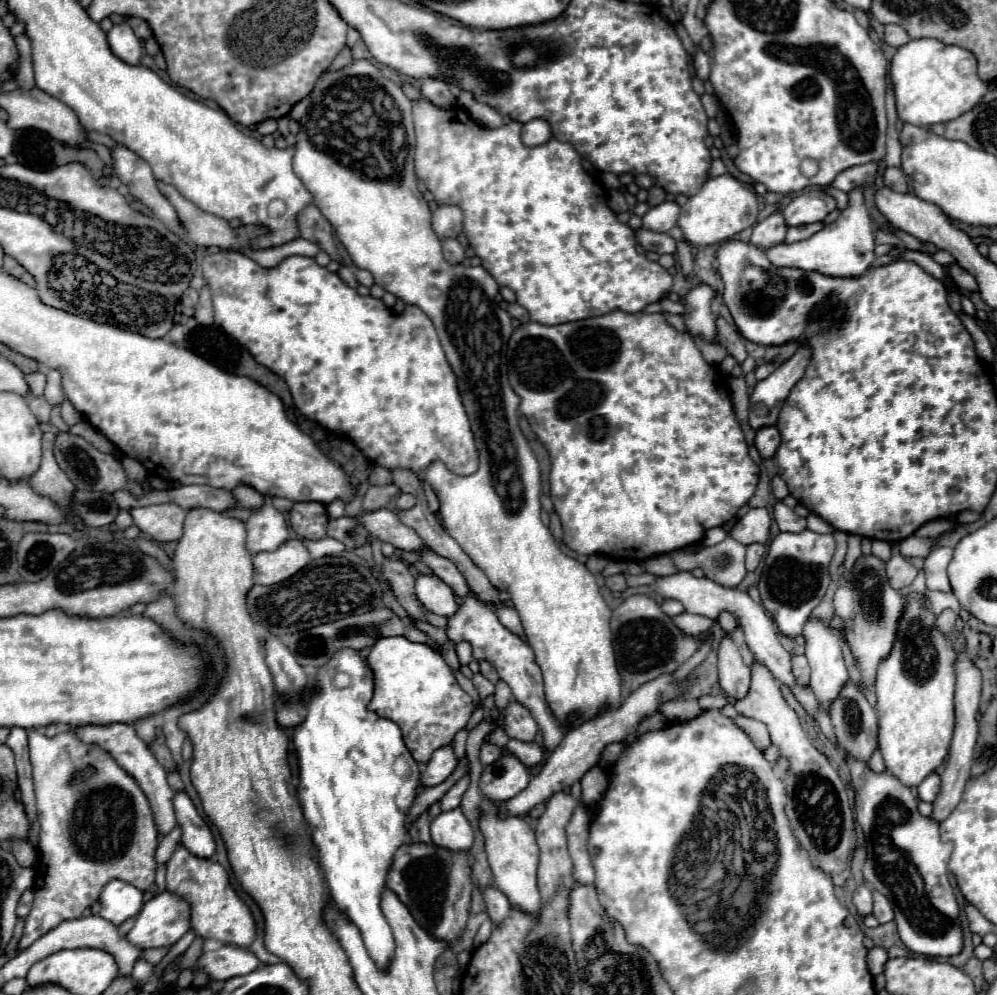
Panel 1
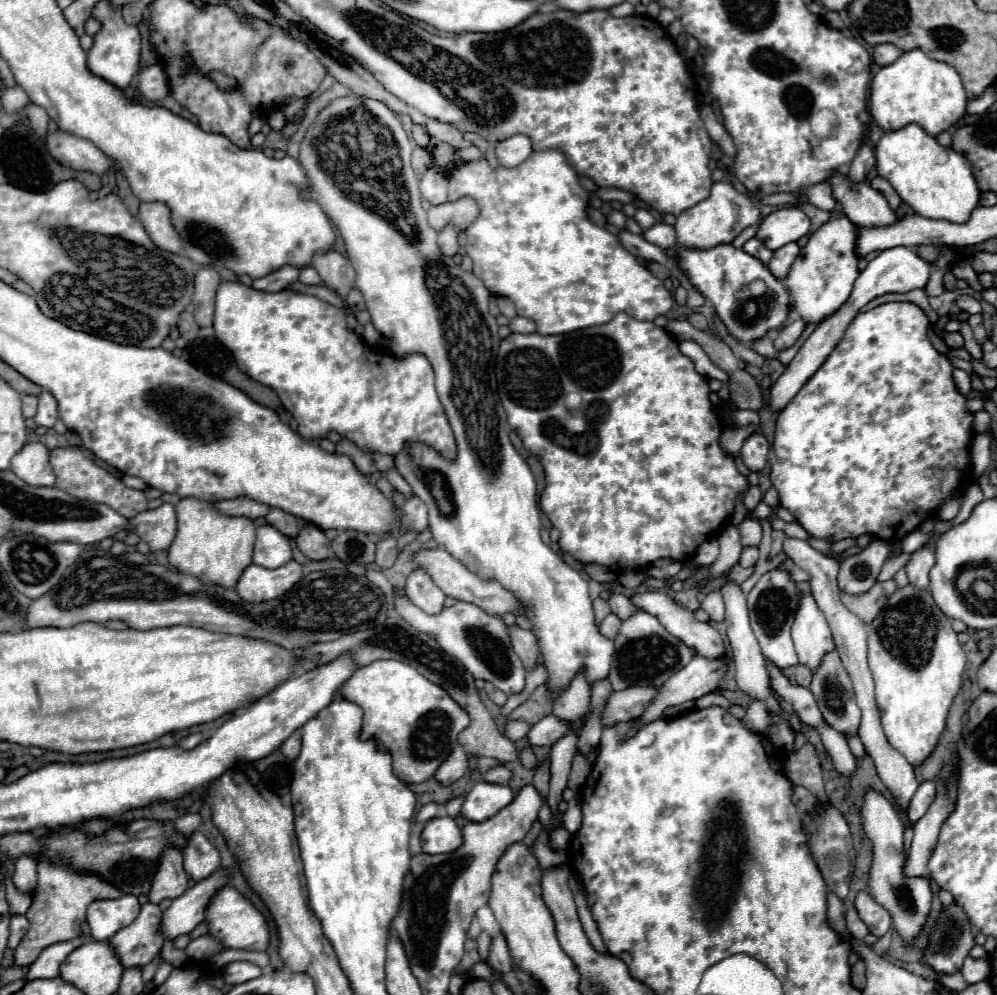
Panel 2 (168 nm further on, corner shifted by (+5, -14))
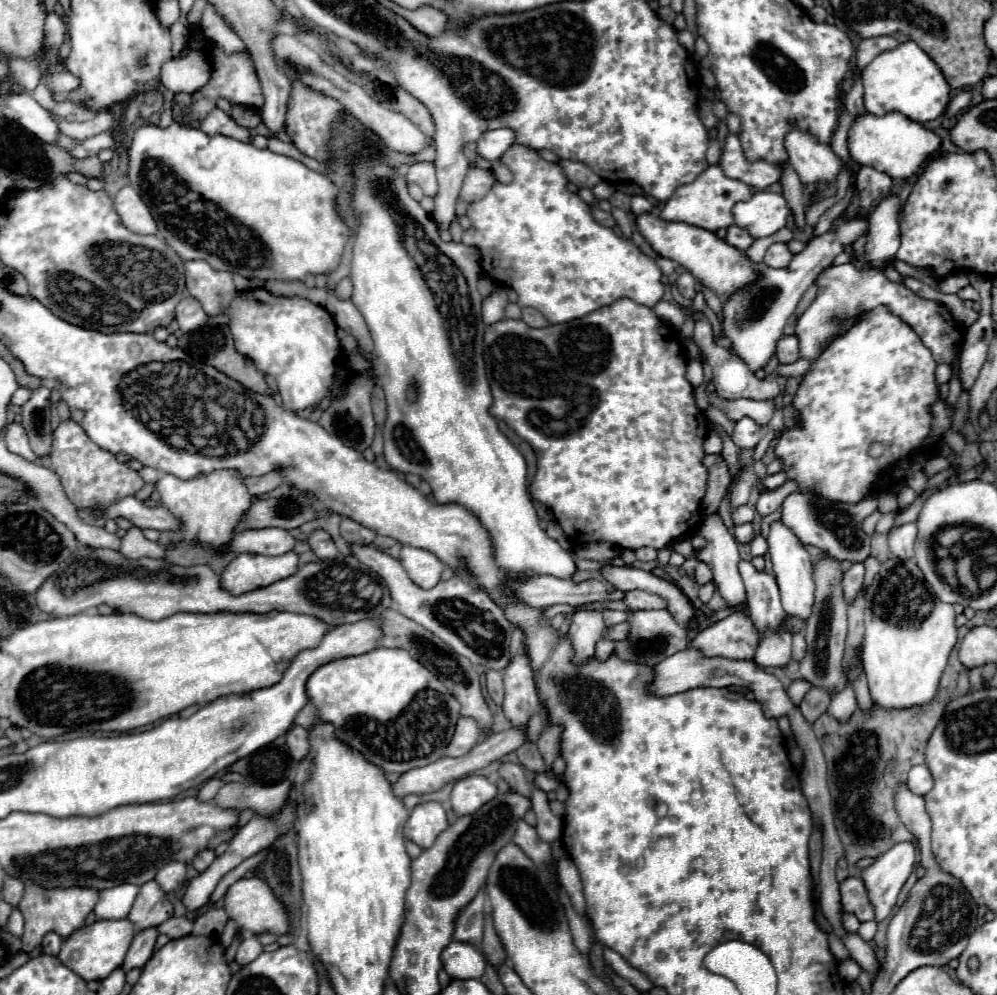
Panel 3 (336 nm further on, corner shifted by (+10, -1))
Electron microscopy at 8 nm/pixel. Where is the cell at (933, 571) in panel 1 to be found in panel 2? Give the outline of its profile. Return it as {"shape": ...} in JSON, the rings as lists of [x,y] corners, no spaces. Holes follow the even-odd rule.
{"shape":[[[929,541],[925,547],[919,547],[917,551],[911,553],[909,561],[905,563],[905,571],[909,581],[915,587],[921,587],[921,589],[929,587],[929,571],[933,567],[933,559],[935,559],[933,541]]]}

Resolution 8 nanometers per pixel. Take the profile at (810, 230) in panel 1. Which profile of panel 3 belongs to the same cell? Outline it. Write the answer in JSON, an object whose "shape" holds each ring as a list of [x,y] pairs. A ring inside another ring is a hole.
{"shape":[[[774,242],[764,256],[764,264],[770,268],[784,268],[790,264],[790,260],[792,260],[792,252],[784,242]]]}

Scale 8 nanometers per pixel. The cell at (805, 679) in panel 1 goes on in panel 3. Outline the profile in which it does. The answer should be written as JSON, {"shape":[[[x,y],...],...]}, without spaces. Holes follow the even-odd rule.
{"shape":[[[794,634],[794,644],[792,644],[792,658],[796,662],[800,662],[806,654],[806,642],[804,642],[804,634]]]}

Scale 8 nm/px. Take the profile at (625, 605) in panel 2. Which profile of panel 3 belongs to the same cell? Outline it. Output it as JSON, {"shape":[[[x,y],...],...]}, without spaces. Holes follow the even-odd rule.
{"shape":[[[632,590],[632,592],[626,592],[626,596],[624,596],[624,604],[626,604],[630,610],[666,608],[666,602],[664,602],[660,596],[654,596],[654,594],[642,592],[642,590]]]}

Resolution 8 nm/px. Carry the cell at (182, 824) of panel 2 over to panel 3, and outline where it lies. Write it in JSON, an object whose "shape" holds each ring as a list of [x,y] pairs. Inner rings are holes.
{"shape":[[[214,777],[209,780],[199,791],[198,800],[209,801],[209,799],[214,798],[218,790],[224,785],[224,781],[220,777]]]}

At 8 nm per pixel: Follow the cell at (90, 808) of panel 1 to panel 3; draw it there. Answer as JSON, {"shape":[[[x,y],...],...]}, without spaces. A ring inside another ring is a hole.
{"shape":[[[26,882],[24,896],[18,904],[18,908],[24,914],[26,926],[22,936],[22,952],[32,952],[36,946],[40,946],[42,936],[48,932],[56,932],[62,938],[68,938],[74,930],[84,926],[86,916],[92,912],[98,898],[98,890],[84,890],[82,886],[70,886],[68,890],[56,888],[56,890],[44,890],[44,886],[36,886],[36,882]]]}

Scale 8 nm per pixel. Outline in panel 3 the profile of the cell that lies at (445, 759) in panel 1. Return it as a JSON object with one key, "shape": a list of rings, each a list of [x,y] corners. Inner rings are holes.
{"shape":[[[460,718],[456,724],[456,734],[448,744],[446,756],[464,756],[480,740],[480,728],[472,718]]]}

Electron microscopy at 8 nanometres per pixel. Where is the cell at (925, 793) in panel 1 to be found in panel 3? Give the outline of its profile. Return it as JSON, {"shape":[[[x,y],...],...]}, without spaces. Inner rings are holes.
{"shape":[[[920,764],[920,766],[914,766],[908,774],[908,788],[914,792],[914,794],[920,794],[924,796],[926,792],[932,790],[932,784],[934,784],[934,778],[928,770],[926,764]]]}

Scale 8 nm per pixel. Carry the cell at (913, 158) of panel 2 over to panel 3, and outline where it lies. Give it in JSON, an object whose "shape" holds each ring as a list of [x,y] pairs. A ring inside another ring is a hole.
{"shape":[[[896,112],[884,116],[864,114],[850,126],[848,148],[852,160],[856,160],[858,164],[872,166],[880,172],[886,172],[894,180],[910,180],[926,166],[926,158],[932,158],[940,152],[942,140],[936,132],[932,132],[924,124],[904,118],[904,114],[896,114]]]}

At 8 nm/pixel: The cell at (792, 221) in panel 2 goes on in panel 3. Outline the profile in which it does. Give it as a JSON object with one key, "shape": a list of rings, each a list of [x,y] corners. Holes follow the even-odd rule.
{"shape":[[[756,192],[750,200],[738,202],[732,212],[736,226],[746,228],[754,238],[772,236],[792,214],[786,198],[776,192]]]}

